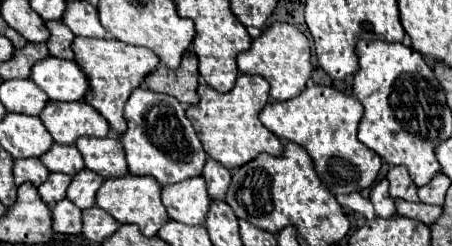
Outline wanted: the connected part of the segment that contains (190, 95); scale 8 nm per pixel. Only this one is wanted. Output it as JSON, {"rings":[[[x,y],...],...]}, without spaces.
{"rings":[[[193,50],[183,54],[181,66],[177,70],[169,70],[159,64],[157,70],[147,74],[145,86],[149,90],[175,96],[183,104],[197,104],[197,86],[199,86],[199,66]]]}

